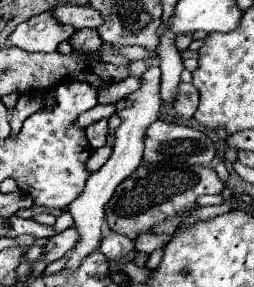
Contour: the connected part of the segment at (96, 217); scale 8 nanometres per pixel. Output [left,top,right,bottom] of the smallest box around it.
[66,69,160,269]

